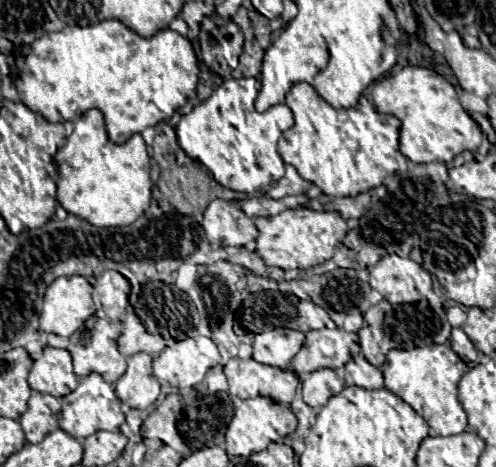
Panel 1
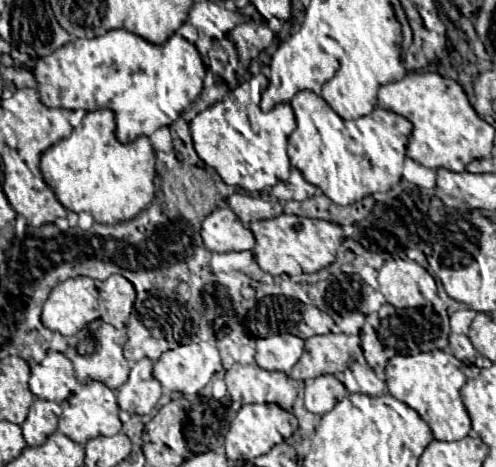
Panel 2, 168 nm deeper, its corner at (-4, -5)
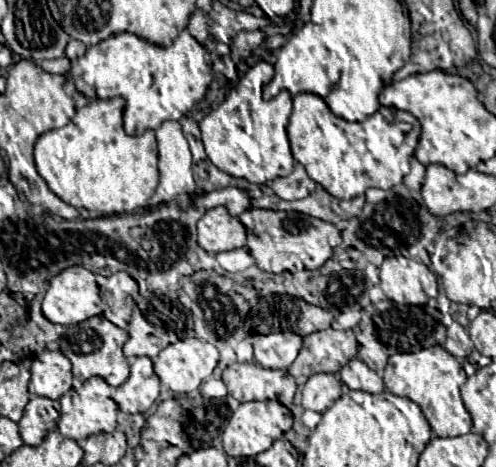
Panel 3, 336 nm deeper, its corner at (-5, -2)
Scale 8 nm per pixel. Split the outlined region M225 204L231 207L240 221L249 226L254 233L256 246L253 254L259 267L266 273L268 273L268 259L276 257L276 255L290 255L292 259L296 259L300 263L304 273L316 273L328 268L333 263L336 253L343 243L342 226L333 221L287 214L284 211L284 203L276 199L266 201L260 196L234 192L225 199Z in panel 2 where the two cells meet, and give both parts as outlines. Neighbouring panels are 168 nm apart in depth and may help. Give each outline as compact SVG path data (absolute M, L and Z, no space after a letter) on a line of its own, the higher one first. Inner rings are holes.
M234 192L228 196L225 199L225 204L232 208L232 211L238 215L240 221L246 226L258 220L278 217L284 212L284 203L279 200L266 201L260 196L245 195L241 192Z
M285 211L272 219L252 222L249 228L256 238L254 257L259 267L266 273L268 273L268 259L276 255L290 255L300 263L302 271L306 274L326 269L336 259L336 253L344 239L342 226L333 221L296 216Z

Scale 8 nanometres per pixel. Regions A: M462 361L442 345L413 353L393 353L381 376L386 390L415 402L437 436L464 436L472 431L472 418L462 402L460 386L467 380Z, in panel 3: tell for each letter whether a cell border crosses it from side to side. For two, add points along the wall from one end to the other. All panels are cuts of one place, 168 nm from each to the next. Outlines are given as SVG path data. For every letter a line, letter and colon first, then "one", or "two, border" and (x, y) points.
A: one

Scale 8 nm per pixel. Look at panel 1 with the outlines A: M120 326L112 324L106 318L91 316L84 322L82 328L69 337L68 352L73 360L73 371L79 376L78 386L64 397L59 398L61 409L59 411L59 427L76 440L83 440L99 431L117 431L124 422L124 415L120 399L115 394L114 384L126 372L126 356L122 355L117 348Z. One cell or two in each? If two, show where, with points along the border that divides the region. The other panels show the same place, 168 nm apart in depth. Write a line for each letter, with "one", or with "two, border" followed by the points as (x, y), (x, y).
A: two, border (79, 377), (95, 371), (113, 385)

